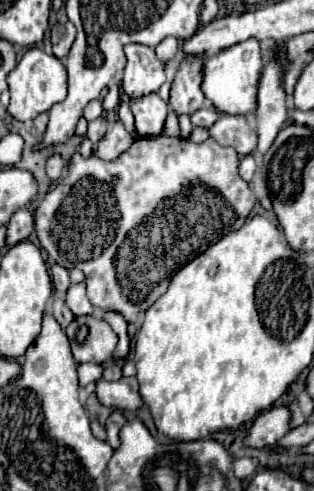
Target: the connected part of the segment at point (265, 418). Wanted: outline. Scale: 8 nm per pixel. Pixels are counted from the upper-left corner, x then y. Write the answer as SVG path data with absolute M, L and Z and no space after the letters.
M288 404L264 410L254 420L250 434L246 438L246 446L252 446L252 448L274 446L282 436L288 434L290 422L292 422L292 412L290 412Z

